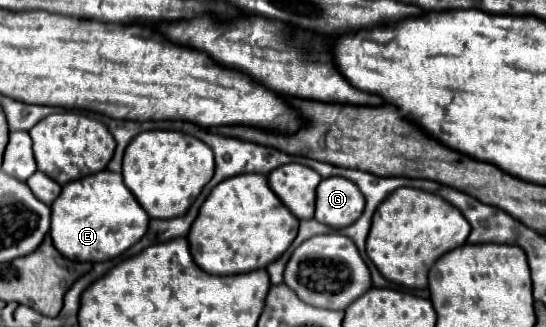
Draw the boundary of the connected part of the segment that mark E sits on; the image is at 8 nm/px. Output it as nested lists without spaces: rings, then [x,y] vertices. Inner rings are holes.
[[[107,169],[65,185],[51,209],[53,243],[57,251],[71,261],[109,261],[135,245],[149,225],[149,215],[123,185],[121,173]]]

